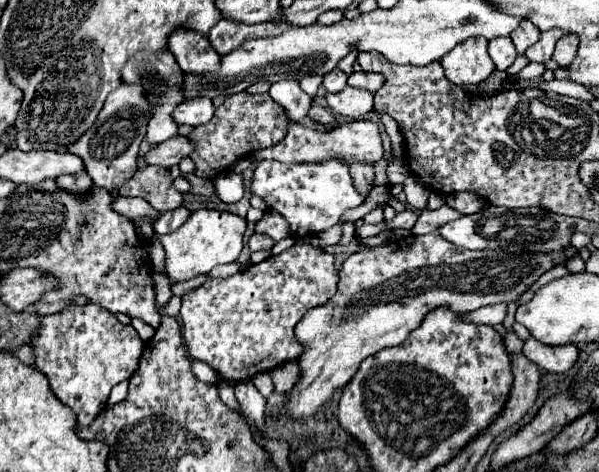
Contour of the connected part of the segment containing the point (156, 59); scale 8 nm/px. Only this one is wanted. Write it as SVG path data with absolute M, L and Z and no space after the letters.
M141 51L137 55L133 55L127 65L123 67L123 81L127 81L129 85L137 85L139 89L145 91L147 101L151 101L151 119L147 123L147 133L145 133L145 141L155 147L161 141L167 141L169 137L179 135L179 125L175 121L171 121L171 113L173 109L183 103L185 93L183 93L183 71L179 69L175 57L171 53L147 53Z

